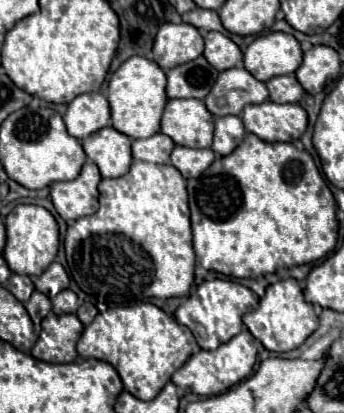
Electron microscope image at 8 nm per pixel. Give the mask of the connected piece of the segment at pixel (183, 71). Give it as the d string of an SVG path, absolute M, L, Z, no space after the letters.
M198 57L190 63L168 69L166 77L168 77L166 95L170 99L176 99L176 97L204 99L212 89L218 77L218 71L204 57Z

